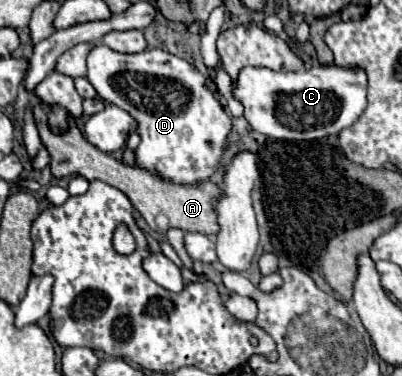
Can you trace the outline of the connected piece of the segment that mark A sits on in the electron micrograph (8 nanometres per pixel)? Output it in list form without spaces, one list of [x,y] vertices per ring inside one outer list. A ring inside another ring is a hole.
[[[35,105],[33,109],[33,117],[35,117],[35,125],[39,131],[39,137],[43,141],[43,145],[49,151],[51,157],[51,173],[61,179],[67,175],[81,175],[87,181],[103,181],[111,187],[117,187],[119,191],[123,191],[129,201],[133,203],[133,207],[143,215],[143,219],[155,227],[155,217],[159,213],[167,215],[171,221],[171,227],[179,227],[183,231],[193,231],[193,233],[203,233],[203,235],[217,235],[219,225],[217,225],[217,217],[213,211],[215,199],[219,197],[219,187],[211,181],[201,181],[197,185],[179,185],[173,181],[167,181],[163,177],[159,177],[157,173],[145,169],[145,167],[129,167],[121,161],[117,161],[113,155],[103,153],[99,149],[95,149],[91,143],[87,143],[81,135],[81,131],[77,129],[77,125],[71,121],[69,129],[63,133],[53,133],[49,127],[49,107],[47,105]]]

